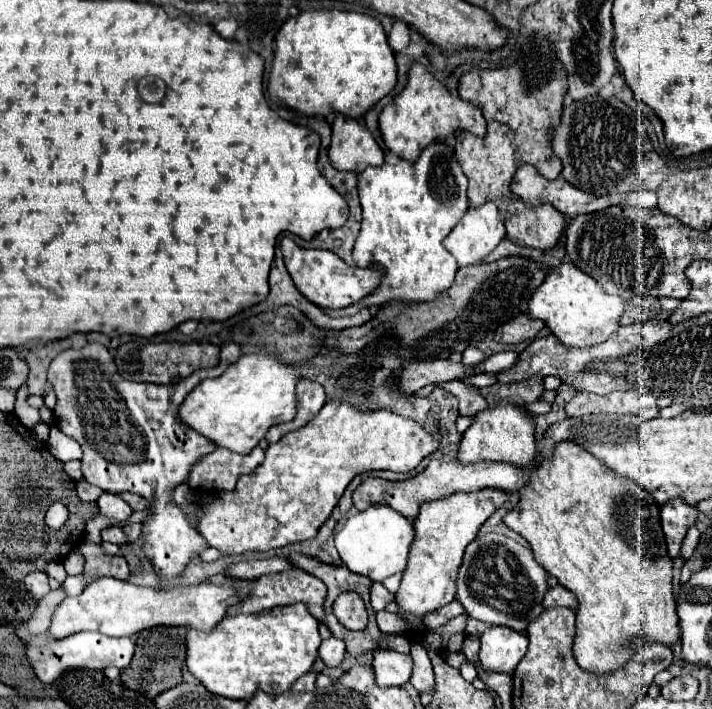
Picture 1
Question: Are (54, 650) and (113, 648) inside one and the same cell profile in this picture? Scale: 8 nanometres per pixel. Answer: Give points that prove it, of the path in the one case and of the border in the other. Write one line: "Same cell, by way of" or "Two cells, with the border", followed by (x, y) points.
Same cell, by way of (93, 647)

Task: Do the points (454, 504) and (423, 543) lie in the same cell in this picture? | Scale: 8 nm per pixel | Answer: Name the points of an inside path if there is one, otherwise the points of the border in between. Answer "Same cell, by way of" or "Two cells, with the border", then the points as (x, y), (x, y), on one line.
Same cell, by way of (426, 537)

